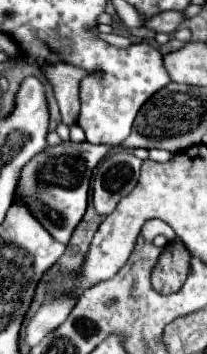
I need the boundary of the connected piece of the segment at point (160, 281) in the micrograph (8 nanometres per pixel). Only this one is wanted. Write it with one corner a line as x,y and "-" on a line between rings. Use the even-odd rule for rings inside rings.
173,241
163,247
161,259
157,259
151,271
151,285
157,293
175,293
189,273
189,249
181,241

